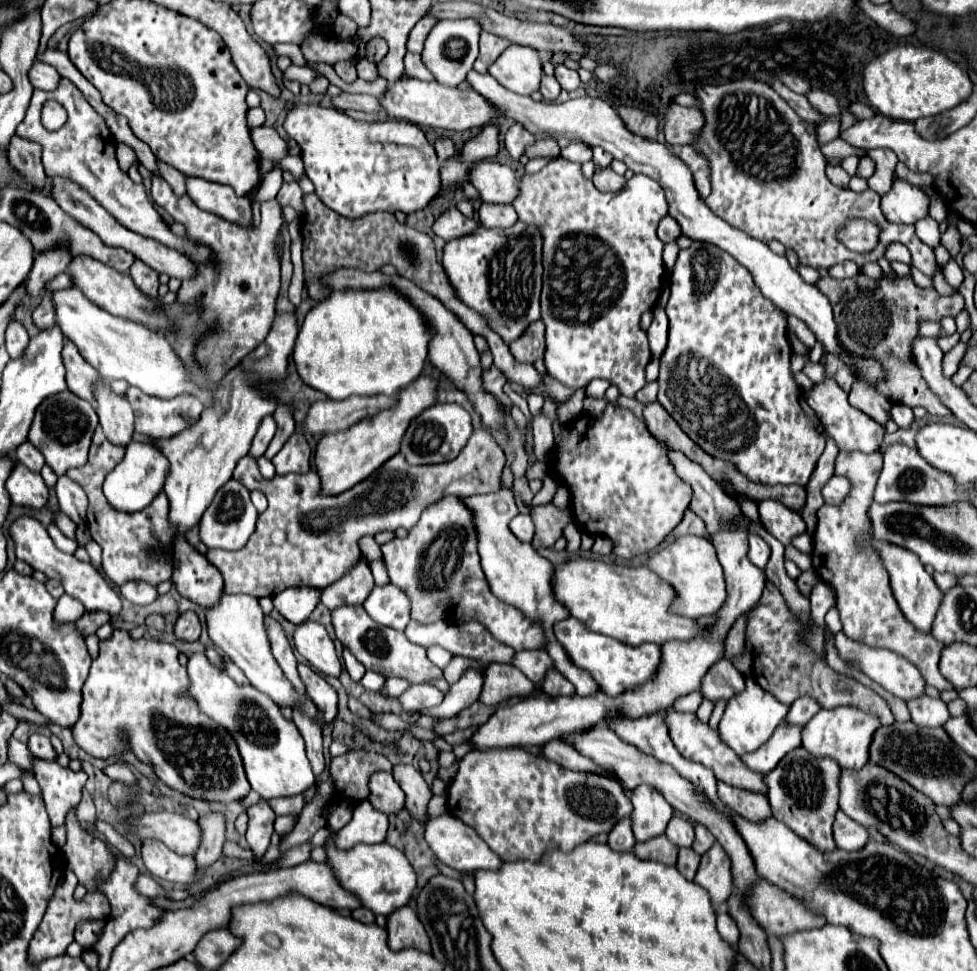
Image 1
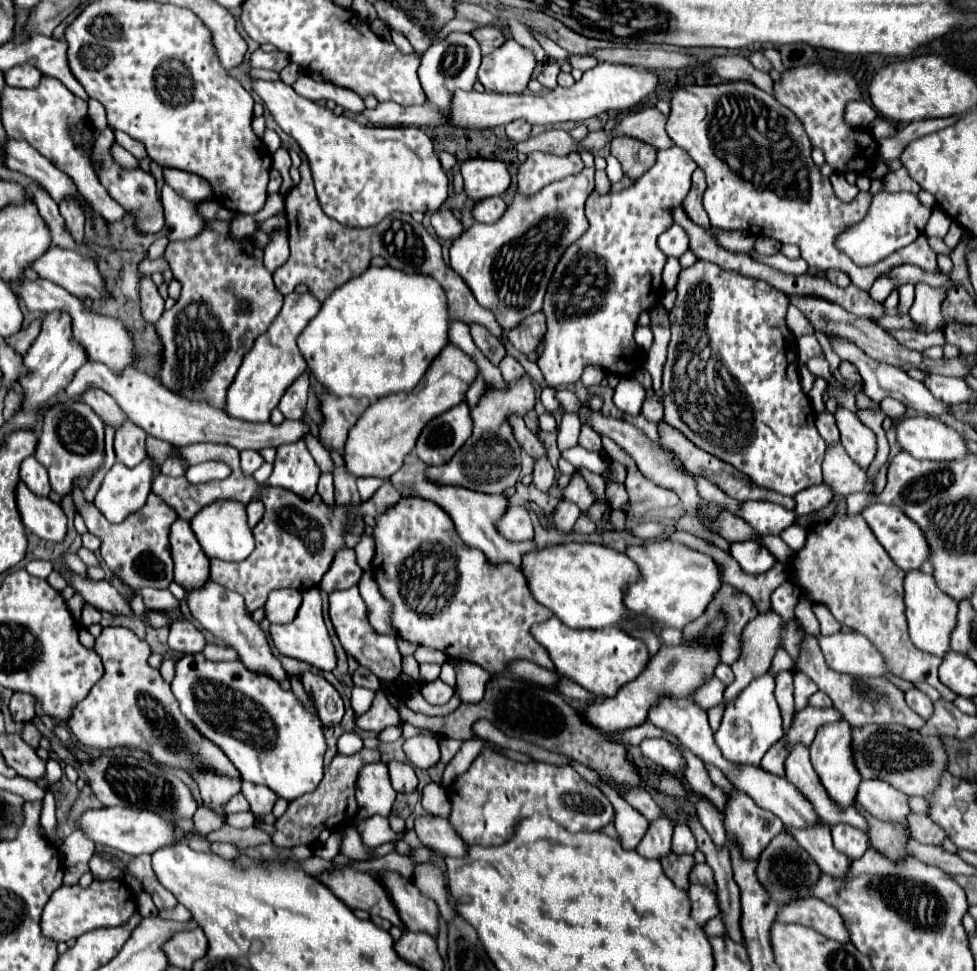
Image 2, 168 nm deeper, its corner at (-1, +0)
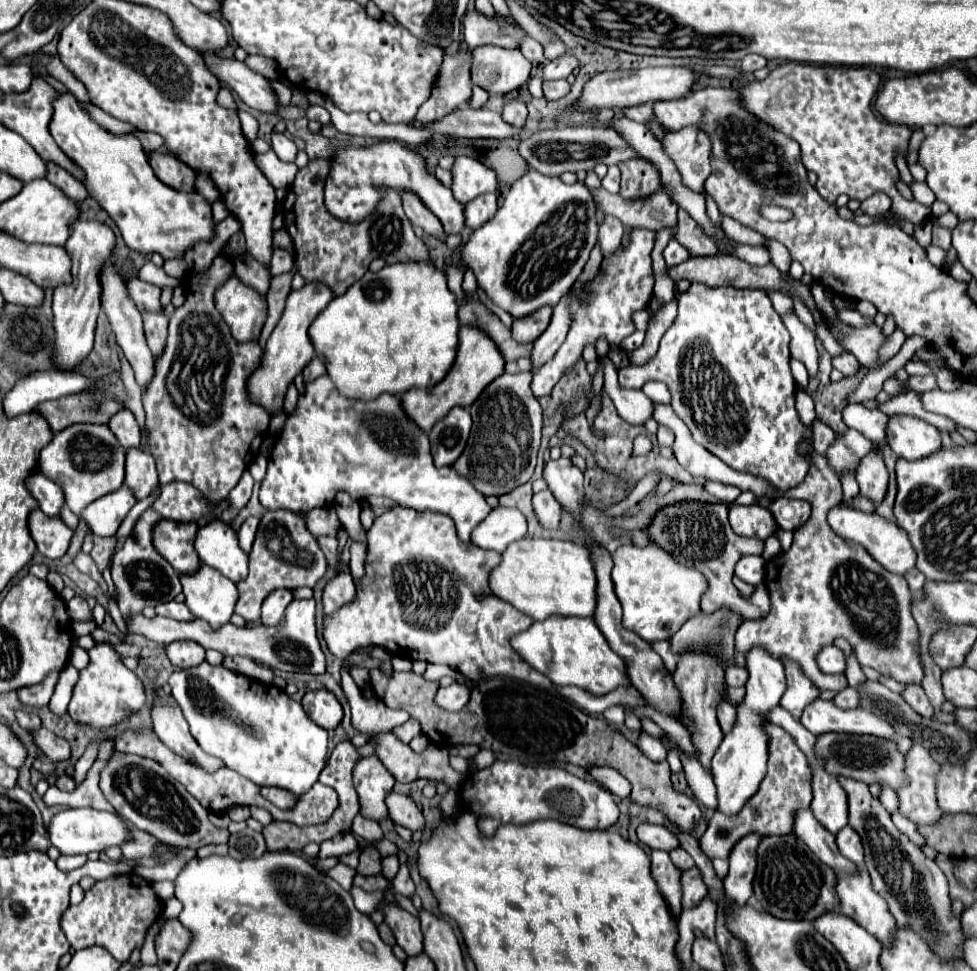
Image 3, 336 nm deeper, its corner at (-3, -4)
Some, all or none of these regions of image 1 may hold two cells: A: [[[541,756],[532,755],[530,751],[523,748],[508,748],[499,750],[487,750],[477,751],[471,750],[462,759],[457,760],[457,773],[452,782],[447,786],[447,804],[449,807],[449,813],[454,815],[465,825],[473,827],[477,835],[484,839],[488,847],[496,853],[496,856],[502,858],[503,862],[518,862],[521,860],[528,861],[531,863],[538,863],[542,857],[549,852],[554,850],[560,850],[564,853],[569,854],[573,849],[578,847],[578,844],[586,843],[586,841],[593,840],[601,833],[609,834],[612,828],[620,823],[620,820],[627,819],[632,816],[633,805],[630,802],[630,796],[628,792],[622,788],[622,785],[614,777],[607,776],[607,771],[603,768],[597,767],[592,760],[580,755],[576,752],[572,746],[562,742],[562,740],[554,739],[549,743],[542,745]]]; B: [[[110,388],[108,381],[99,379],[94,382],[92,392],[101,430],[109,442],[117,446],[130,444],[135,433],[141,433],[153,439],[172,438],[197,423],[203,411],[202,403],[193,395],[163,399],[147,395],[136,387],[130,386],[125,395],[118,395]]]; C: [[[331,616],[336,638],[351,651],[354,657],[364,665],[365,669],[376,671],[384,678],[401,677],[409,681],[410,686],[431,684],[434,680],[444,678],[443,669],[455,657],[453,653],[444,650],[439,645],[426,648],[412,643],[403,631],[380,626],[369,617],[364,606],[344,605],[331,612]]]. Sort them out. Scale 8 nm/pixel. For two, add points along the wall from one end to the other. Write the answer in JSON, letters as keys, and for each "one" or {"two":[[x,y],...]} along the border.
{"A":{"two":[[541,756],[569,769],[592,771],[606,775]]},"B":{"two":[[125,395],[132,409],[135,432]]},"C":{"two":[[427,648],[427,656],[442,669]]}}

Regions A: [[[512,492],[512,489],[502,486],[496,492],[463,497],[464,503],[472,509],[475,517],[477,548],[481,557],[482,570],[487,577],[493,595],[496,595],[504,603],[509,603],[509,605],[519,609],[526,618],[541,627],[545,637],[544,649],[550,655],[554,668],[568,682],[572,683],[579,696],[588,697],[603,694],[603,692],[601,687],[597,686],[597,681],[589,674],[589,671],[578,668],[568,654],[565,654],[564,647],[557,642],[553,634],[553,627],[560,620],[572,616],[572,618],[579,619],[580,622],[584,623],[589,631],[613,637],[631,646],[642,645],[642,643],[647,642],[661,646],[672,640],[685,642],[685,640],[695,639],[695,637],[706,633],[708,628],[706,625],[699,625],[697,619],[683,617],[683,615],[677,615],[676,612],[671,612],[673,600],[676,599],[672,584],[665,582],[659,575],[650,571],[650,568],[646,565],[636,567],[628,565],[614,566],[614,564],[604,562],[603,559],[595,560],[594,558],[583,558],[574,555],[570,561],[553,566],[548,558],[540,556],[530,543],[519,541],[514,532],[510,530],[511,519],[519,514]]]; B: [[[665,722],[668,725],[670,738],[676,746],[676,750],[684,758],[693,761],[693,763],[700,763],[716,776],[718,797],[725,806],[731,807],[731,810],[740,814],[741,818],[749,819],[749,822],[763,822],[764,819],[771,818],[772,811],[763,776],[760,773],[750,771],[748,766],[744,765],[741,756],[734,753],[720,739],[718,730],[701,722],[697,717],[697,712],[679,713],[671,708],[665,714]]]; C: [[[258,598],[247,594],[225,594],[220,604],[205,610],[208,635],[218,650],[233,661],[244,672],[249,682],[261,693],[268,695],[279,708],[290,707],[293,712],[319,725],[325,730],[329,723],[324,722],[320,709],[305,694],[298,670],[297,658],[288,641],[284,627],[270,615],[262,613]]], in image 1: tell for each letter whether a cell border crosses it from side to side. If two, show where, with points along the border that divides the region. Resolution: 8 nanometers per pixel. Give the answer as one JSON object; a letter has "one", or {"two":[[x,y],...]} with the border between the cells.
{"A":{"two":[[555,566],[553,572],[554,594],[569,610],[570,615]]},"B":{"two":[[717,780],[723,780],[736,786],[761,791],[766,794]]},"C":{"two":[[265,615],[264,627],[271,654],[285,676],[303,693]]}}

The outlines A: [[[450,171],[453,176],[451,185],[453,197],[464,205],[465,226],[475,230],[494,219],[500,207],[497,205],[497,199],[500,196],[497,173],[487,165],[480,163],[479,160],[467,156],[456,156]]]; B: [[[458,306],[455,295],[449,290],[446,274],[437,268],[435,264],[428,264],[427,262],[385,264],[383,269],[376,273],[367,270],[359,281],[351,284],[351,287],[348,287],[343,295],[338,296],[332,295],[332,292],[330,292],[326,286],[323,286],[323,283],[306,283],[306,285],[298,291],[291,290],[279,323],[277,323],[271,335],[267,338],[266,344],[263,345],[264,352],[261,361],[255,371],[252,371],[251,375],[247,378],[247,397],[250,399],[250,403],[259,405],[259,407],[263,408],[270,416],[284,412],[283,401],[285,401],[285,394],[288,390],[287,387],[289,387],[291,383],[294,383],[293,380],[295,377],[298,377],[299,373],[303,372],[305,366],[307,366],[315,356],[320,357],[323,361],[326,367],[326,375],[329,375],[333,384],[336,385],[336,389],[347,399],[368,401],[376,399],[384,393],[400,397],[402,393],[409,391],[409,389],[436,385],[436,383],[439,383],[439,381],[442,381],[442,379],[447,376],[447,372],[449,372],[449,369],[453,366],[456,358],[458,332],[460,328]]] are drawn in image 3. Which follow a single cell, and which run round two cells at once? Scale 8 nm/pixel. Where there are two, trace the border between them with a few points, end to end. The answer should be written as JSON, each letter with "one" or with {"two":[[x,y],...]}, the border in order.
{"A":{"two":[[498,194],[493,192],[479,194],[464,205]]},"B":{"two":[[334,296],[307,329],[307,336],[315,355]]}}

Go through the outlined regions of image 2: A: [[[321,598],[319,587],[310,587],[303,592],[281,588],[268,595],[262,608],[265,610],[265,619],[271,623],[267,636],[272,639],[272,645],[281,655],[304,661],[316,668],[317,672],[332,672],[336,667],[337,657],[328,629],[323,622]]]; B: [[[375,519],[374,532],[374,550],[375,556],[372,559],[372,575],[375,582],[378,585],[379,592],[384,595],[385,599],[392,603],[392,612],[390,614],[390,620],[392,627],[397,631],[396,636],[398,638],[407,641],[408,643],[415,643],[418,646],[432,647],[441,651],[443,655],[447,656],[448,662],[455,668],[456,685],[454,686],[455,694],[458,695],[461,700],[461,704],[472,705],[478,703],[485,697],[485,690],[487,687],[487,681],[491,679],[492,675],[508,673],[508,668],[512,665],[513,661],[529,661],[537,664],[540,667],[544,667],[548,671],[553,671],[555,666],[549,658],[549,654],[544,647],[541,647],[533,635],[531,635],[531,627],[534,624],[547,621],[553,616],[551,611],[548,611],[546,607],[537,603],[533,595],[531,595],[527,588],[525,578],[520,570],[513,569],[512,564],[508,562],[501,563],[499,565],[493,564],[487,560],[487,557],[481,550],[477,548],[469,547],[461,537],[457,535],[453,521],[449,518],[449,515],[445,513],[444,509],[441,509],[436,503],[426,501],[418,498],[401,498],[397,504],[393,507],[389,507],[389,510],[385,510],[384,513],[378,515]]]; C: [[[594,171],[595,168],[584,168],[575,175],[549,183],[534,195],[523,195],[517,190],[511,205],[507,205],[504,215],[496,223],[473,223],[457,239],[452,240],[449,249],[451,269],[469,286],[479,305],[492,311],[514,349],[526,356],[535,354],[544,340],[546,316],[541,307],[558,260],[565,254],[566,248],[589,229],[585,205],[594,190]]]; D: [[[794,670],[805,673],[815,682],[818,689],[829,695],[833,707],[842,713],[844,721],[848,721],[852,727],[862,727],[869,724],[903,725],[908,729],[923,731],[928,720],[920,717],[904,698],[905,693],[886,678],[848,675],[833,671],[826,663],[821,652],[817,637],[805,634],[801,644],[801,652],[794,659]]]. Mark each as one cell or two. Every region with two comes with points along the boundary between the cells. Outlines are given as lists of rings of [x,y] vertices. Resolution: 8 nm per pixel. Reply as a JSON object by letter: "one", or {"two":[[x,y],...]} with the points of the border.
{"A":{"two":[[302,592],[301,602],[295,616],[288,622],[271,624]]},"B":{"two":[[448,657],[468,660],[478,664],[491,675]]},"C":{"two":[[542,310],[534,312],[505,332]]},"D":"one"}

